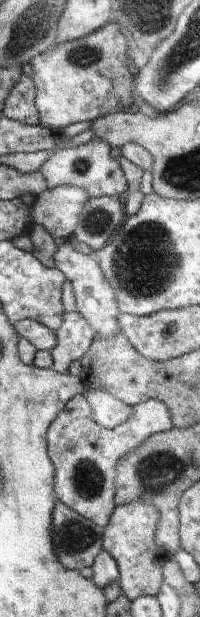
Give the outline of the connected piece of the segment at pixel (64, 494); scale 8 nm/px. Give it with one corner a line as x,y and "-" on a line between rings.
75,395
67,405
67,411
63,411
63,415
59,415
59,419
55,418
55,423
51,423
51,435
47,435
47,439
51,439
50,458
55,468
55,479
59,481
55,489
59,491
59,501
71,507
79,515
93,520
99,527
106,527
113,517
114,510
117,509
117,460
133,451
135,447
141,446
151,435
170,430
173,427
173,416
166,403
157,398
149,398
138,405
131,406
129,419
125,419
121,425
113,429
101,427
93,415
94,411
86,396

